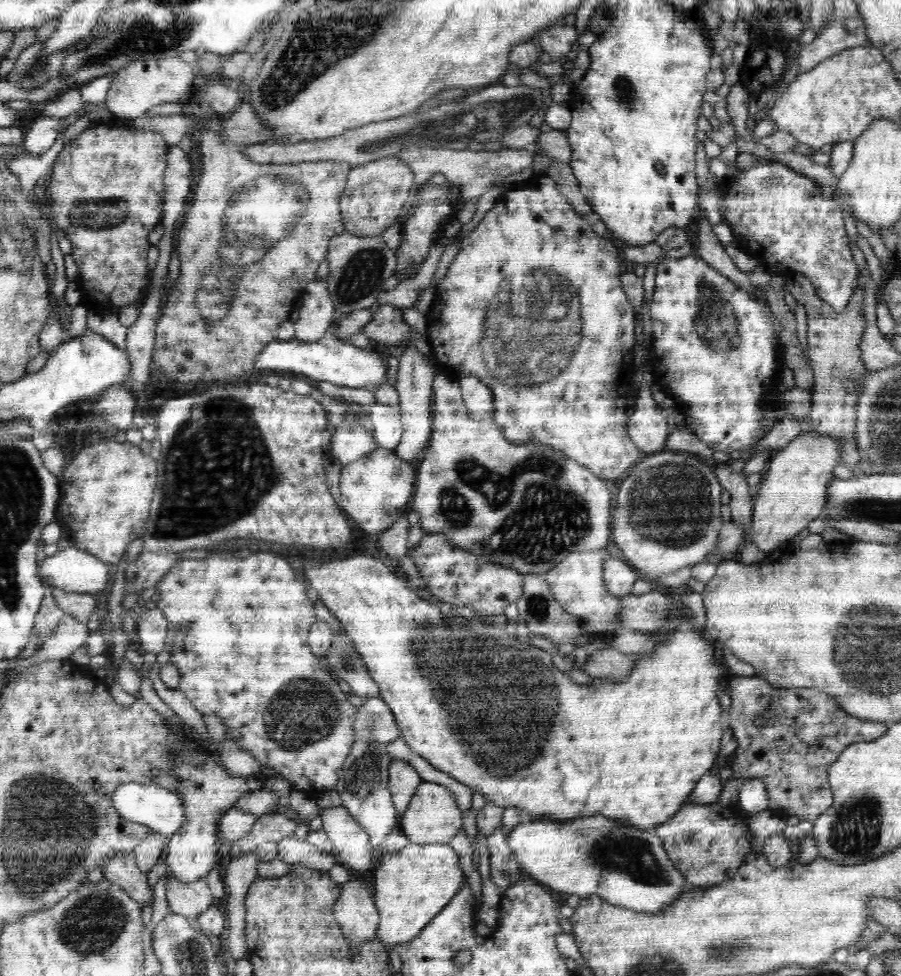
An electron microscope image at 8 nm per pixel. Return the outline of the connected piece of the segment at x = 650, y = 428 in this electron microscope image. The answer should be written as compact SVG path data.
M643 386L636 392L635 405L627 424L630 438L645 454L666 450L665 441L670 433L669 421L665 420L661 408L652 399L652 389Z

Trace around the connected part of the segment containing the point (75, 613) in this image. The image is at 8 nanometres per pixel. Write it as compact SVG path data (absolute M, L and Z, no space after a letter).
M54 587L51 590L51 596L54 597L56 605L65 615L70 615L79 622L87 622L90 616L96 612L96 600L92 597L92 593L66 591Z

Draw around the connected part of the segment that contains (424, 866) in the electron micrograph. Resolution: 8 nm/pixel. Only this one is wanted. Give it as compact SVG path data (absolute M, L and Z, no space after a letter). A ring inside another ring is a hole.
M410 843L398 853L387 853L375 869L374 900L378 911L377 936L386 946L409 942L444 910L464 884L458 854L449 844Z

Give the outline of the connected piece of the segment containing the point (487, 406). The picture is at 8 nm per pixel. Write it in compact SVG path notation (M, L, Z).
M474 375L458 378L461 386L461 398L469 412L486 414L494 410L494 397L488 384Z

